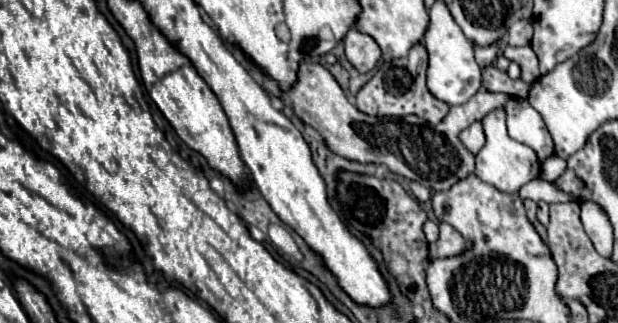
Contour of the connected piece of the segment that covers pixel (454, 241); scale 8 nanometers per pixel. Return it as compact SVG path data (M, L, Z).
M440 222L440 236L436 242L430 244L430 258L448 258L460 254L468 242L462 238L458 230L454 230L450 224Z

